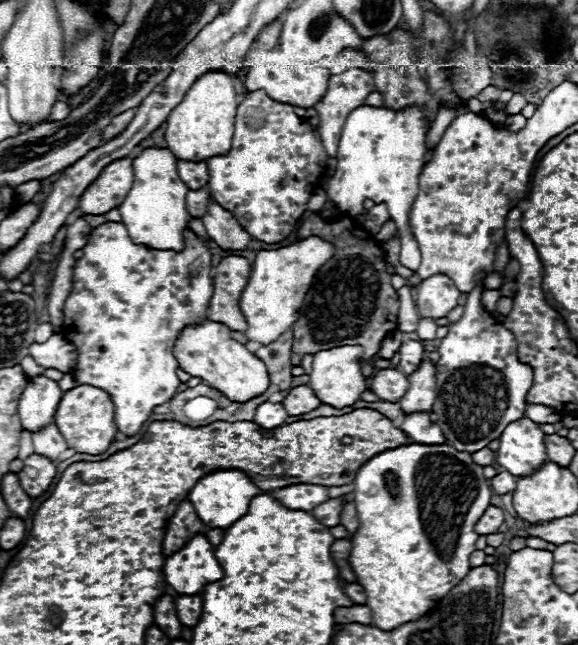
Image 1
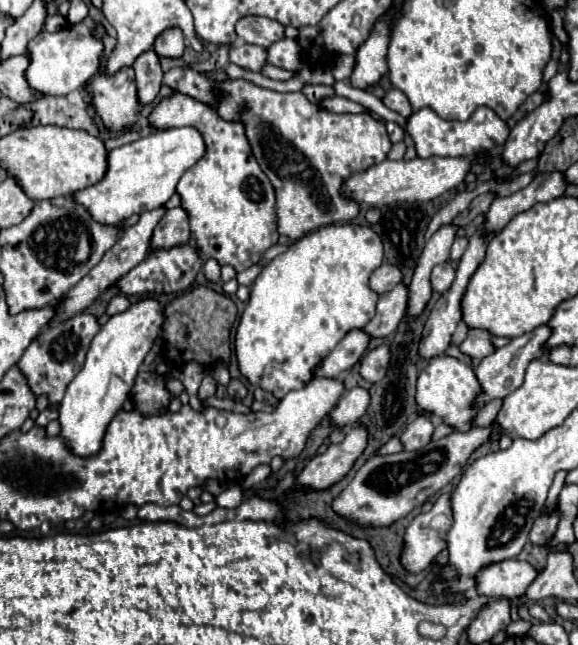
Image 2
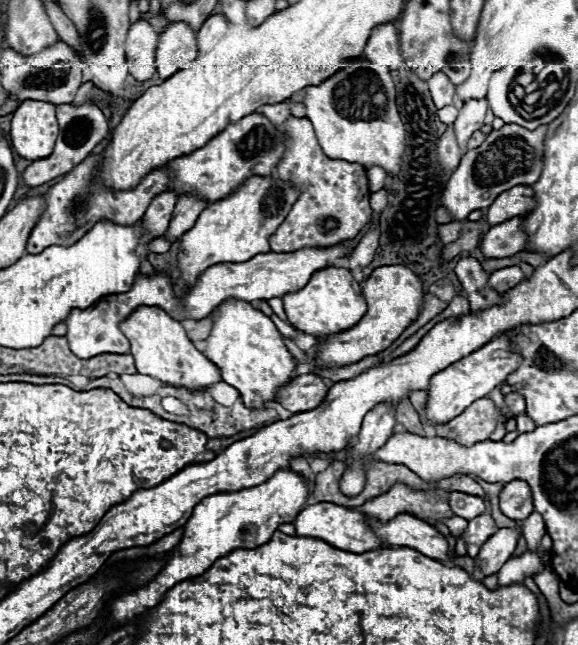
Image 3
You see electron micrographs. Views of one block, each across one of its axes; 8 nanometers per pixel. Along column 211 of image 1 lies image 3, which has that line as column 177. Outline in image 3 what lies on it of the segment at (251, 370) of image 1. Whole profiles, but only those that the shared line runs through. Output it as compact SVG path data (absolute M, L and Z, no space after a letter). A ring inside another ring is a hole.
M140 306L120 324L120 330L130 340L130 354L134 356L140 374L148 374L164 380L170 386L184 386L194 392L214 382L220 382L220 370L202 352L194 348L182 324L170 314L166 314L162 308Z

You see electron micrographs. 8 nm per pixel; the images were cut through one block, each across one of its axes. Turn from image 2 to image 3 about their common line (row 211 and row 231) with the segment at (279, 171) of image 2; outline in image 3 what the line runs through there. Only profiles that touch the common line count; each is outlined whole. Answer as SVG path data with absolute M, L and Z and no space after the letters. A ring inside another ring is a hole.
M290 116L284 124L284 130L286 130L286 136L288 136L286 154L276 168L276 178L282 180L282 182L288 182L294 188L298 188L300 198L292 204L292 210L288 212L286 220L280 224L276 234L272 234L272 238L270 238L272 252L294 252L294 250L308 248L308 246L330 246L330 244L338 244L342 240L354 238L374 216L372 208L368 206L370 190L368 190L366 168L360 166L360 164L328 158L322 152L318 140L316 140L316 134L312 130L312 124L306 118Z

